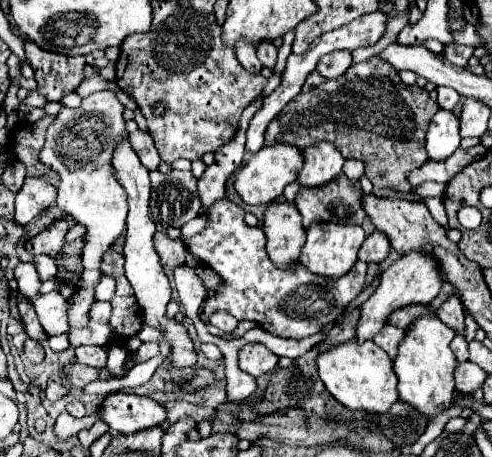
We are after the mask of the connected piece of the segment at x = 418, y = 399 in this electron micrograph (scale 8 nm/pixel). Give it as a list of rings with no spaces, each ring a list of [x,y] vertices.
[[[422,315],[406,329],[404,339],[398,345],[398,355],[394,359],[394,373],[398,377],[400,399],[412,403],[418,411],[424,411],[430,419],[442,413],[442,405],[448,407],[454,397],[454,379],[452,371],[456,367],[456,357],[452,355],[450,341],[454,331],[446,327],[436,315]]]

